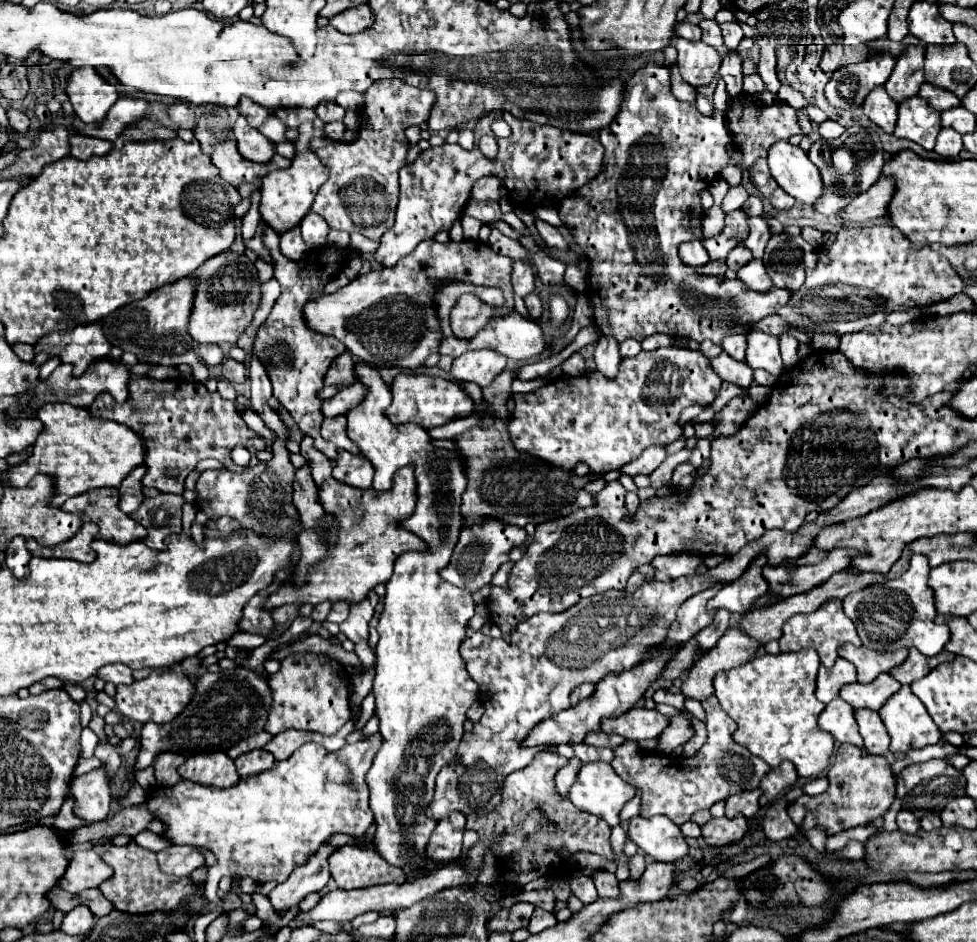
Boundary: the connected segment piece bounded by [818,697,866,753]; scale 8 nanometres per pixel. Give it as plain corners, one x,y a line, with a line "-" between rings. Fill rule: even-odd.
840,697
830,701
824,707
824,711
818,717
818,725
822,731
832,733
836,741
856,745
866,753
866,749
862,745
862,737
858,733
856,719
854,719
854,709
846,701
842,701

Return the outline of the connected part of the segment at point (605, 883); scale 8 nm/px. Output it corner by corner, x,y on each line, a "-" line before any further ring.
596,871
592,875
594,879
594,885
598,889
598,895
600,897
610,897
610,899
618,899
620,897
620,889
618,889
618,881
612,873
606,873
606,871

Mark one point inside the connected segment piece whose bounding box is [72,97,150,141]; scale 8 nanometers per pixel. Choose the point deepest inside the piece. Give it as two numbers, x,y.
126,110

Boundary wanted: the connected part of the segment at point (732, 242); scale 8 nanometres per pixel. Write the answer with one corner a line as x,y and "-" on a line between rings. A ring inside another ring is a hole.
738,209
738,211
732,211
726,215
726,225
718,235
704,239
702,243
704,243
710,259
726,259
728,253
738,243
742,243
746,237
748,237
748,219
746,219
746,213

